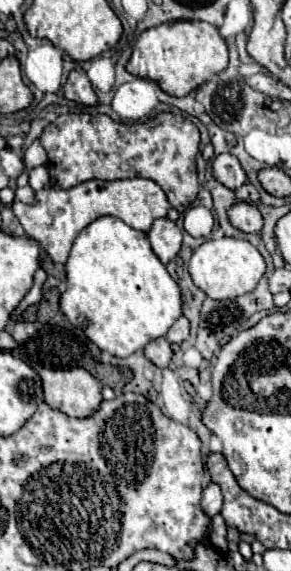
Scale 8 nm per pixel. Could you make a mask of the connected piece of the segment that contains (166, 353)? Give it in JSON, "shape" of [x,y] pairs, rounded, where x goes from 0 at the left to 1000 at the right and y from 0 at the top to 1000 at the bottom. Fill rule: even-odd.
{"shape":[[[550,590],[550,594],[529,594],[515,597],[502,608],[495,608],[495,625],[509,632],[522,632],[536,643],[577,643],[584,629],[591,629],[591,611],[584,611],[584,601]]]}

